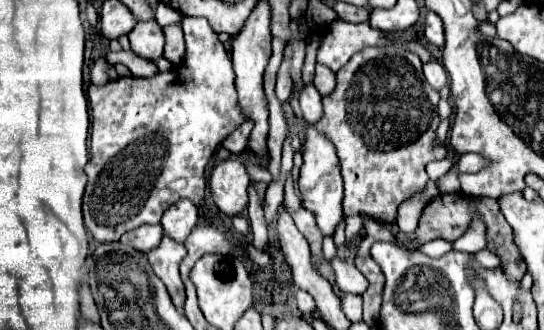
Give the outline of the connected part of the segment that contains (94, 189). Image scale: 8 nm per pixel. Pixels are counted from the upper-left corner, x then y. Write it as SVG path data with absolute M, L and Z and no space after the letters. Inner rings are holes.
M184 16L182 20L186 38L186 60L170 72L152 78L118 78L104 86L88 86L90 102L90 160L86 164L88 184L84 194L84 224L98 242L116 242L128 230L142 224L160 224L168 206L180 198L188 198L200 206L206 192L206 166L222 140L236 130L244 116L238 108L234 70L228 52L224 50L218 34L204 18Z

